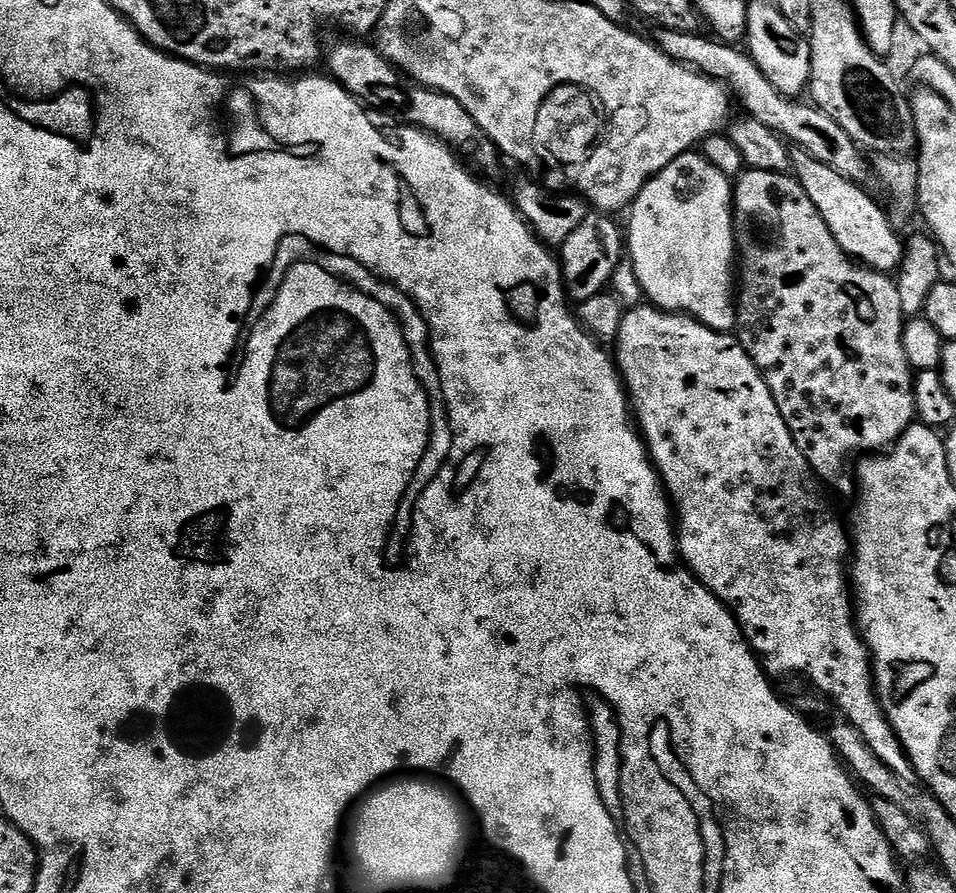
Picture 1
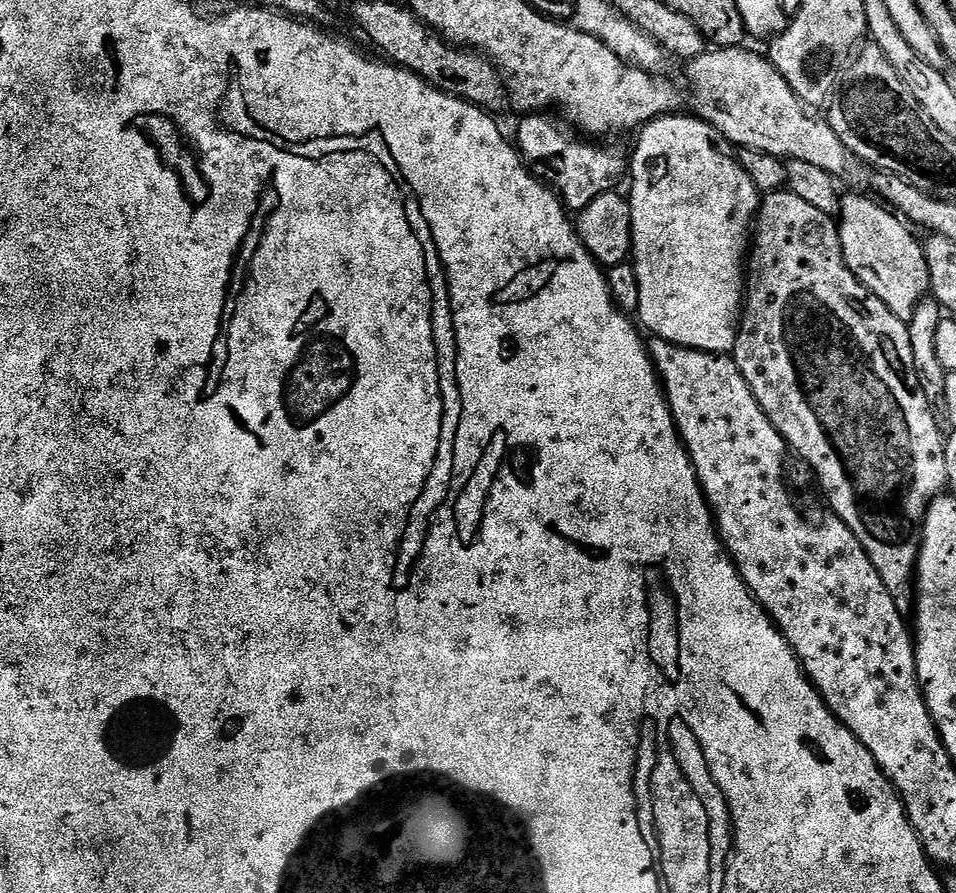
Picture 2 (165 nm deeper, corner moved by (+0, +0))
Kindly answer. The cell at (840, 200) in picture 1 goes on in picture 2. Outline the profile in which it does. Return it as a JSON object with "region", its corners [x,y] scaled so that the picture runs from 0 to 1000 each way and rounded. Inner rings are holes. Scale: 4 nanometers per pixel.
{"region":[[[887,218],[880,223],[877,254],[883,292],[902,318],[927,338],[931,352],[949,361],[975,320],[967,275],[961,268],[958,270],[959,261],[938,239],[912,224]]]}

